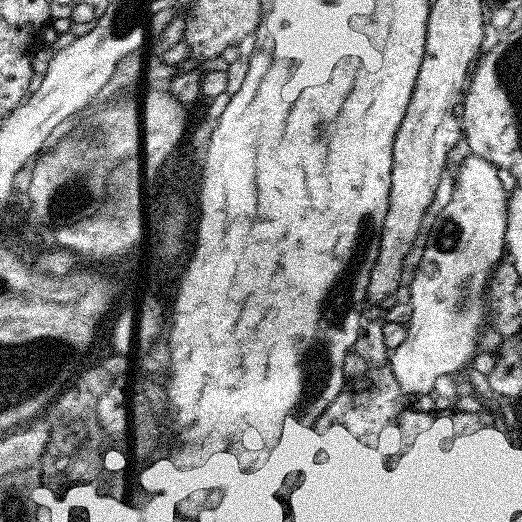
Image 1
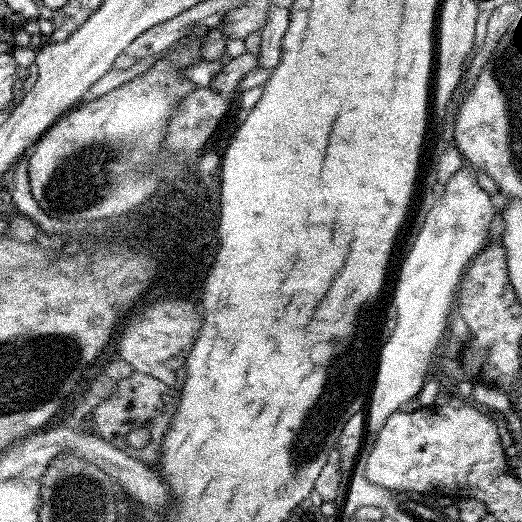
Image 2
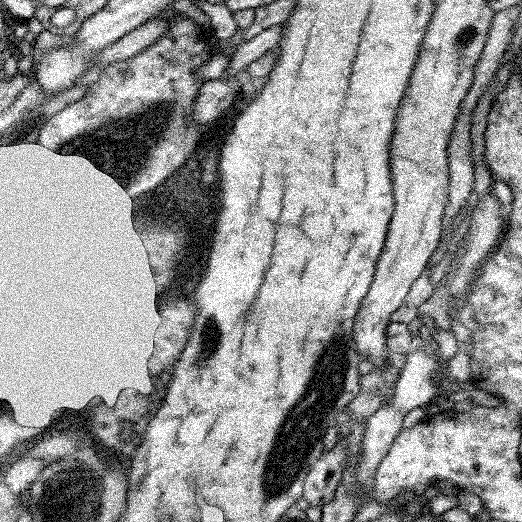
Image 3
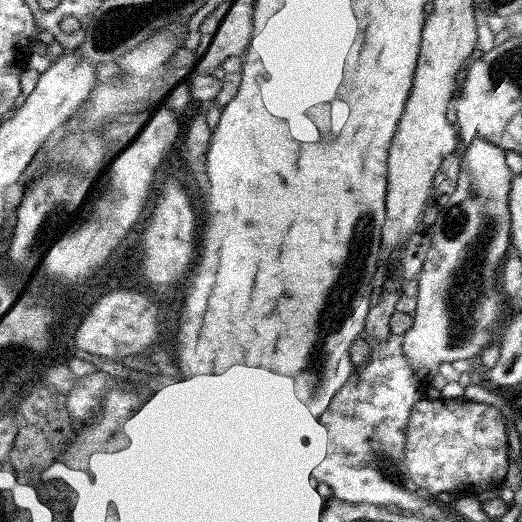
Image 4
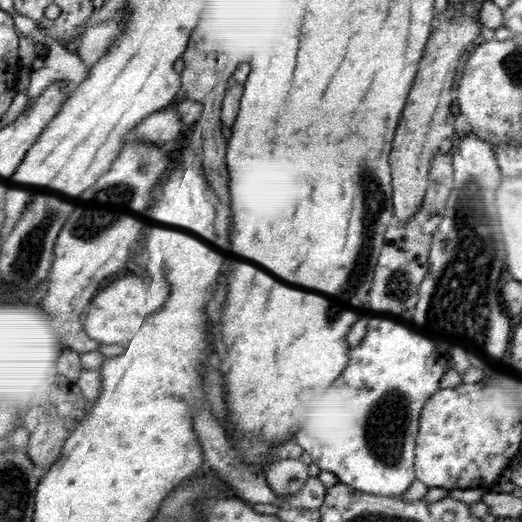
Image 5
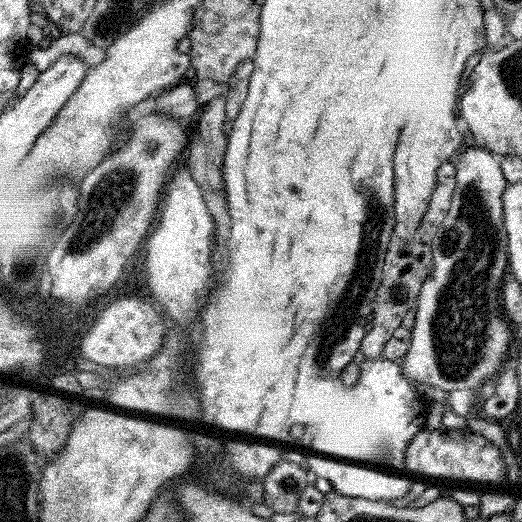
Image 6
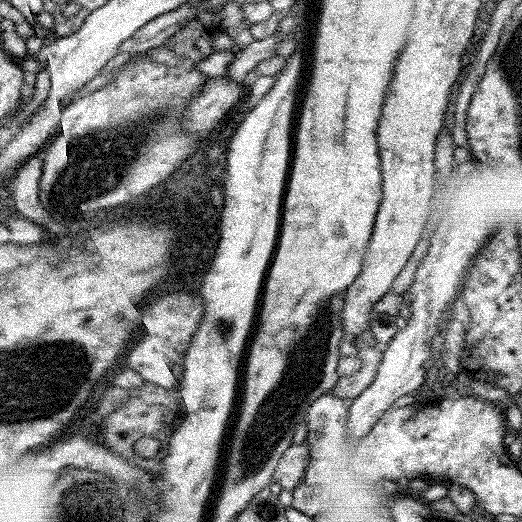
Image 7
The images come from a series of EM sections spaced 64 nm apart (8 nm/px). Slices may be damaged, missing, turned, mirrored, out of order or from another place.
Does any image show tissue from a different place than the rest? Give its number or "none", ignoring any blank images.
none

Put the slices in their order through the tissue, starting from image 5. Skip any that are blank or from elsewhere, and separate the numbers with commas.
5, 6, 4, 1, 2, 7, 3

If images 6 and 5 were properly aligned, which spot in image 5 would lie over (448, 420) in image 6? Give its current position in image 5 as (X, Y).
(462, 373)

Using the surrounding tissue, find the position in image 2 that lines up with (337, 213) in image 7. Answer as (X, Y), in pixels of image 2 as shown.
(374, 227)

